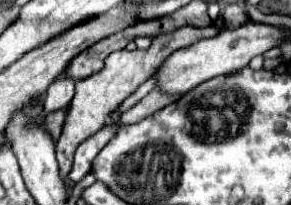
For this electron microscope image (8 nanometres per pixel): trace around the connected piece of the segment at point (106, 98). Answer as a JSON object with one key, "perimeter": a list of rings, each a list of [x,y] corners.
{"perimeter":[[[160,34],[152,40],[152,46],[148,50],[120,50],[120,52],[112,52],[106,58],[104,68],[86,78],[86,80],[78,80],[76,82],[76,94],[74,100],[66,112],[66,120],[62,124],[62,134],[56,142],[56,158],[60,162],[60,178],[66,178],[72,170],[72,160],[74,160],[74,152],[76,146],[80,146],[80,142],[84,142],[86,138],[90,138],[92,134],[96,134],[98,130],[102,130],[108,124],[110,114],[128,98],[136,92],[136,88],[140,84],[144,84],[162,64],[164,60],[184,48],[188,44],[184,44],[184,40],[174,40],[174,34]]]}

